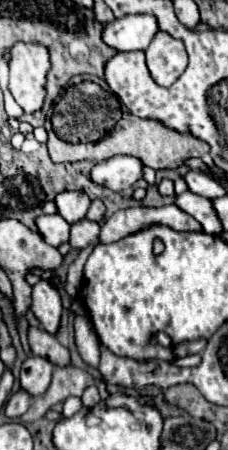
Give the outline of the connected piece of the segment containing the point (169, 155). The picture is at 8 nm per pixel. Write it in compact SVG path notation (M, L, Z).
M124 112L122 120L118 120L118 124L114 126L114 132L110 132L110 136L106 136L106 140L98 140L98 142L71 144L60 140L52 128L50 115L47 116L44 127L48 134L46 146L48 146L52 162L56 162L56 164L60 164L60 162L76 162L76 160L98 162L98 160L106 160L106 158L122 154L122 156L134 156L144 166L150 166L150 168L158 170L158 168L176 168L188 158L202 158L204 154L210 152L210 146L204 140L194 138L192 134L182 134L182 132L170 130L158 120L136 118L130 112Z

